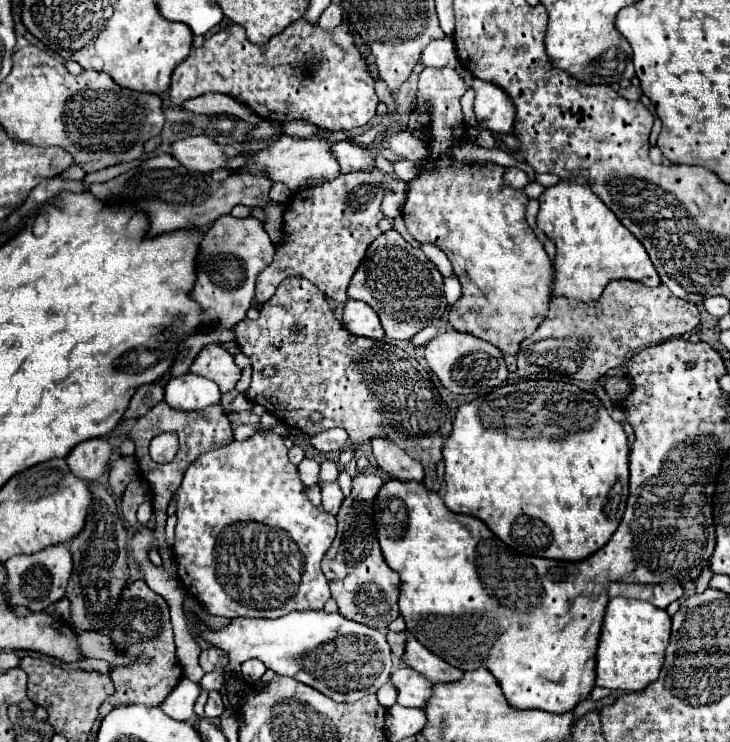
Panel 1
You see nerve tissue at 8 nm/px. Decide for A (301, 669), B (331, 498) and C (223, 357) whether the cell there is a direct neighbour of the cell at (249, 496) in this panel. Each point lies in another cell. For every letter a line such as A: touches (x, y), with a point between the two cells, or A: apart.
A: touches (278, 616)
B: touches (327, 512)
C: apart

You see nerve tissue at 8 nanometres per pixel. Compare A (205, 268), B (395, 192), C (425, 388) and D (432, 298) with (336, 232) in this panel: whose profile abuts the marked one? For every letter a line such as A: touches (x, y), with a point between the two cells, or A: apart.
A: touches (260, 272)
B: touches (384, 196)
C: touches (300, 277)
D: touches (359, 265)

